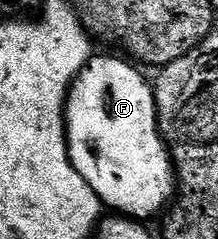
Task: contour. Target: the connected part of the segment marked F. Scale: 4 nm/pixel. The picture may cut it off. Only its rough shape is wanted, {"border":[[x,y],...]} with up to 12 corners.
{"border":[[90,57],[65,99],[75,172],[118,215],[160,215],[175,171],[153,86]]}

